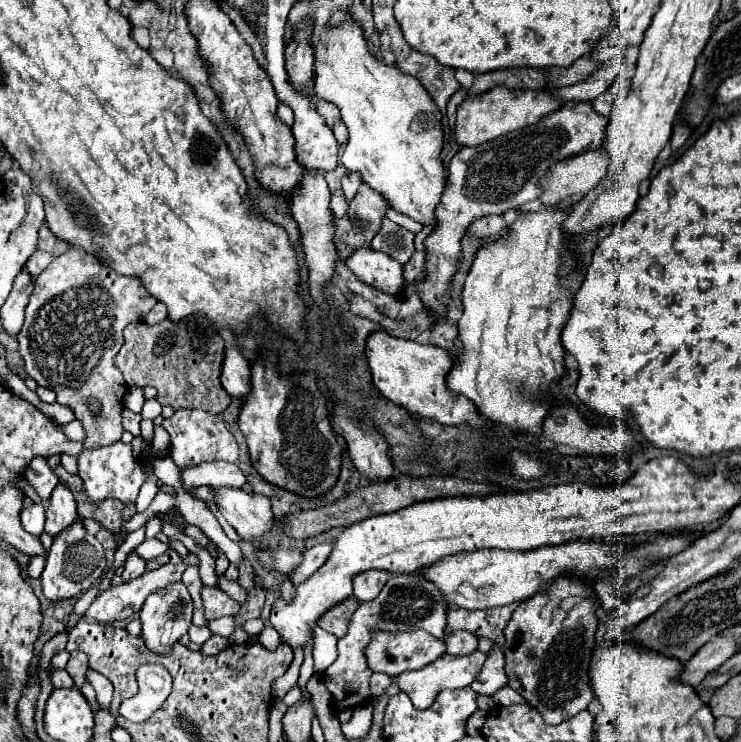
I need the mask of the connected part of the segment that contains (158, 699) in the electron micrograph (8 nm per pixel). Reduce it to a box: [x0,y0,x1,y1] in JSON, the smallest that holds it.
[120,663,172,723]

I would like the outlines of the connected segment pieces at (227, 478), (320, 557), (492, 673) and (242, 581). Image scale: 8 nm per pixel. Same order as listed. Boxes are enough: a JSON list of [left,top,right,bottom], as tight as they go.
[[182,463,248,489],[290,541,334,583],[470,645,508,695],[238,559,256,593]]

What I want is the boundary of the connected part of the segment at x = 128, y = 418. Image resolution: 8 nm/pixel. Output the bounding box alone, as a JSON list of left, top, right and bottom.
[122,407,142,435]

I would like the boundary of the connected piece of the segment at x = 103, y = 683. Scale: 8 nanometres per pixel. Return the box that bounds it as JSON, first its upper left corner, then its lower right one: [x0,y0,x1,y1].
[86,669,114,709]

